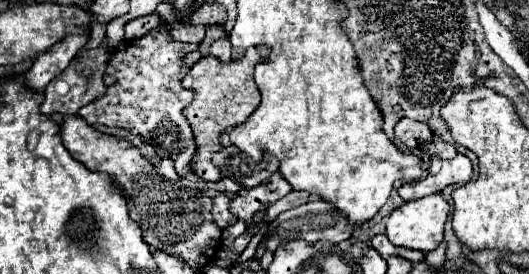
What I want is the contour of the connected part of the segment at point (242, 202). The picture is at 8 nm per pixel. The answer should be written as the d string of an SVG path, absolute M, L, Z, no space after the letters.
M276 172L276 174L270 176L268 182L256 186L256 188L250 188L250 190L248 188L242 188L236 194L236 198L232 200L230 210L232 210L232 214L238 220L250 224L252 218L258 212L268 210L276 200L284 198L288 192L292 192L292 186Z

